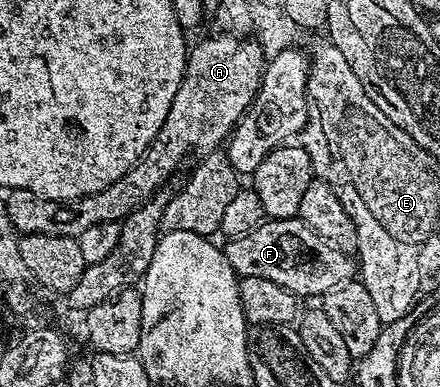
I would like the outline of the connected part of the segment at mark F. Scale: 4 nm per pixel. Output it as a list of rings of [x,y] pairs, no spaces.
[[[299,218],[264,219],[251,232],[228,239],[226,244],[229,265],[239,278],[269,278],[269,282],[277,282],[277,286],[289,290],[296,298],[322,298],[327,292],[354,281],[357,276],[356,261],[348,253],[323,240]]]

